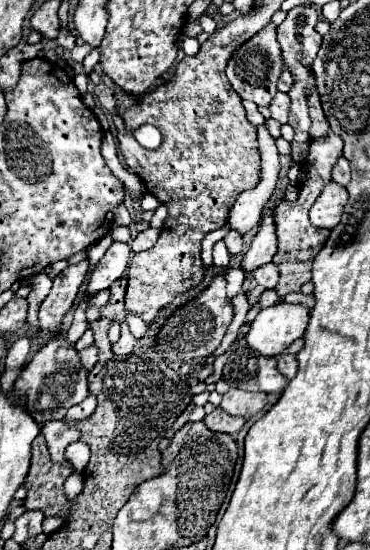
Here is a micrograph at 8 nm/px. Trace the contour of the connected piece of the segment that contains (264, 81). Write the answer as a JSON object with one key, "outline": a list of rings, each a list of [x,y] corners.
{"outline":[[[268,23],[260,33],[256,33],[240,49],[236,49],[236,53],[228,61],[226,75],[230,79],[232,89],[242,99],[252,101],[256,105],[270,105],[272,97],[276,95],[276,81],[284,69],[286,69],[286,65],[282,61],[282,51],[280,51],[280,45],[276,41],[276,25]]]}

